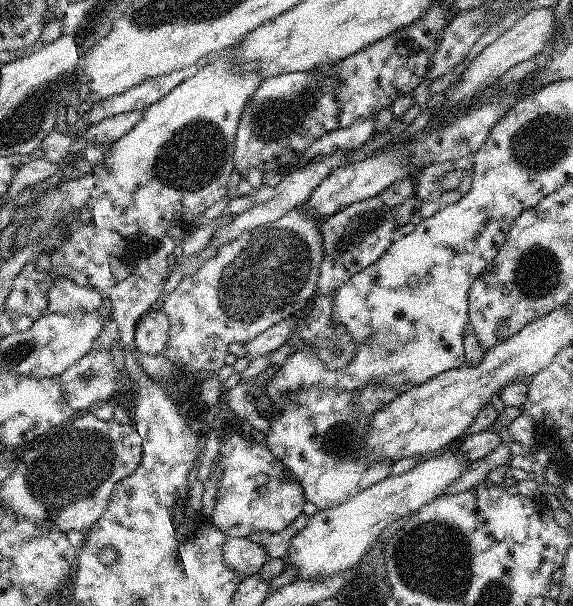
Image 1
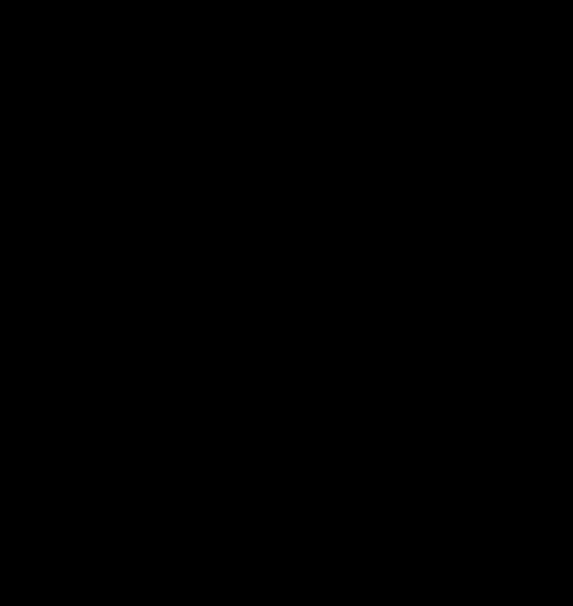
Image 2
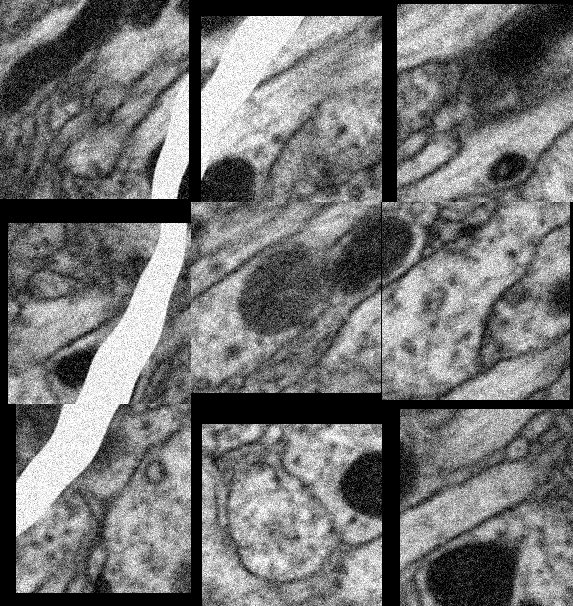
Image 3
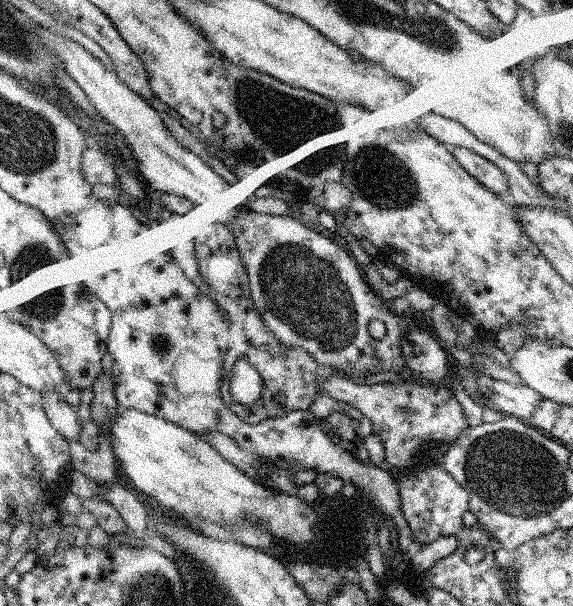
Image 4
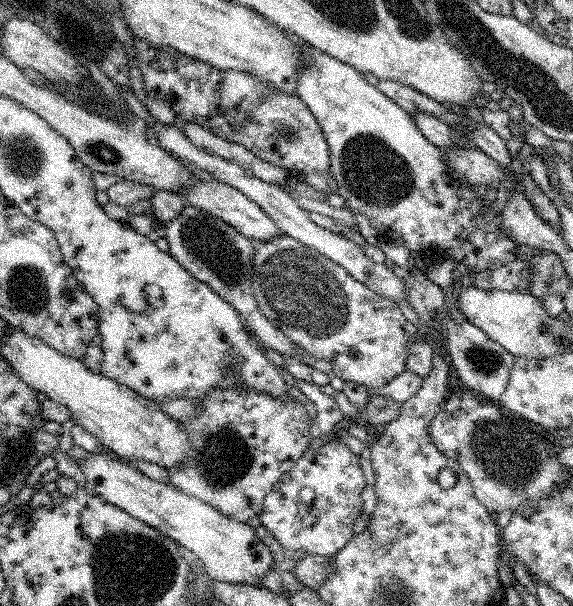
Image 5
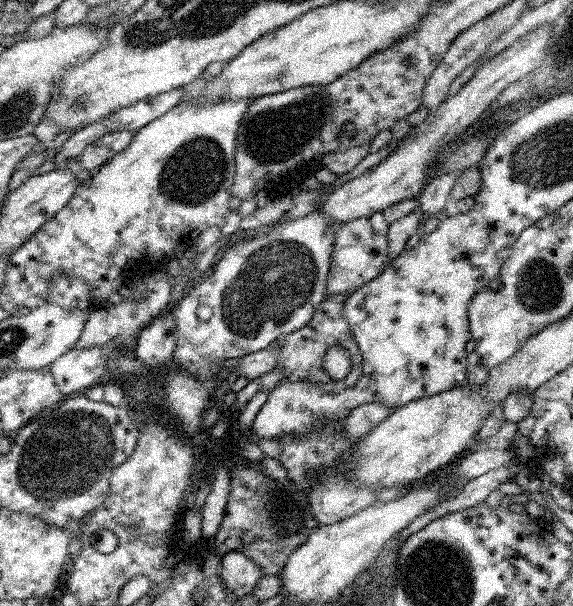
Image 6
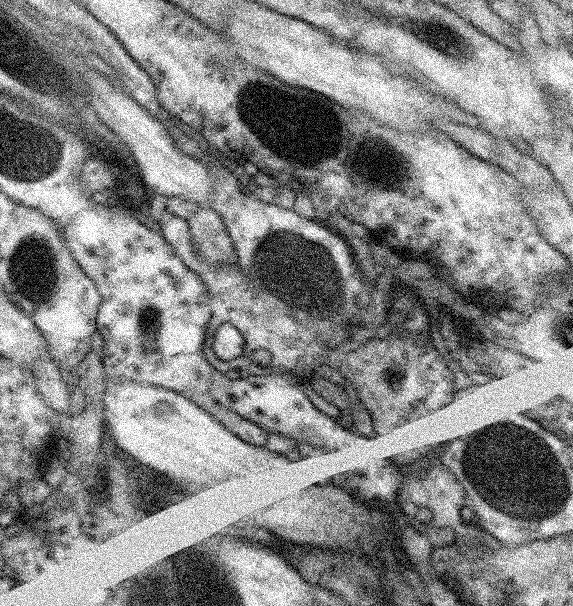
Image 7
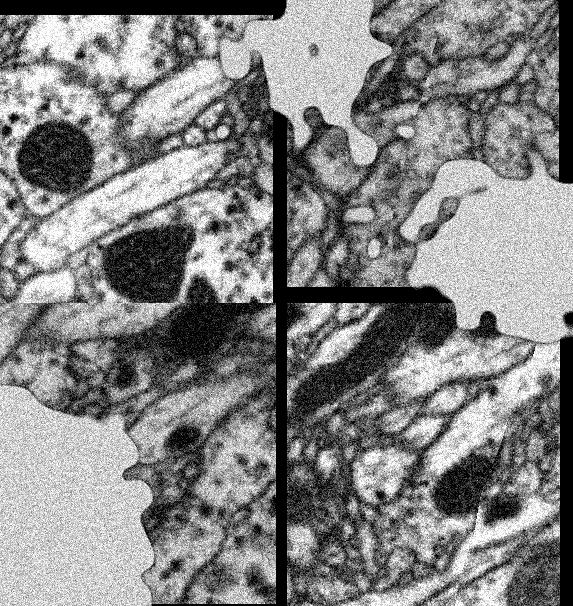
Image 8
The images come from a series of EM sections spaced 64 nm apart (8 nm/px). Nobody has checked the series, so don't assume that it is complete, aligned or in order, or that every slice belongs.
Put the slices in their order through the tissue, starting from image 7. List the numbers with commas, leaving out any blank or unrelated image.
7, 4, 6, 1, 5, 3, 8

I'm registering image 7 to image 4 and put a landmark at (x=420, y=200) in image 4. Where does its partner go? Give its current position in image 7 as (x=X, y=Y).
(x=411, y=179)

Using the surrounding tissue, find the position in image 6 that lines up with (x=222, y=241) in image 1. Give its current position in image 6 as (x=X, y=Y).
(x=226, y=256)

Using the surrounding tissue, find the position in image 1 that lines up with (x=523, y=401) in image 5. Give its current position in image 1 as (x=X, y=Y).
(x=53, y=416)

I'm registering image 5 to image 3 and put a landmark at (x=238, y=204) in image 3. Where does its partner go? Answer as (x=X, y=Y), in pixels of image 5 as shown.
(x=346, y=208)

